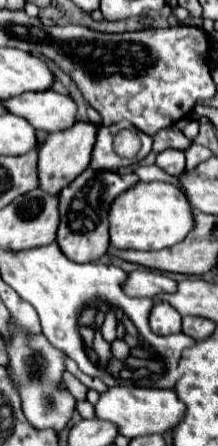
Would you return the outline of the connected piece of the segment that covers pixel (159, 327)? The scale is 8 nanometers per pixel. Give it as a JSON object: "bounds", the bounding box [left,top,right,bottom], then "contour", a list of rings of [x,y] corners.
{"bounds":[150,303,182,335],"contour":[[[156,303],[150,313],[150,327],[158,335],[172,335],[182,331],[182,317],[168,303]]]}

